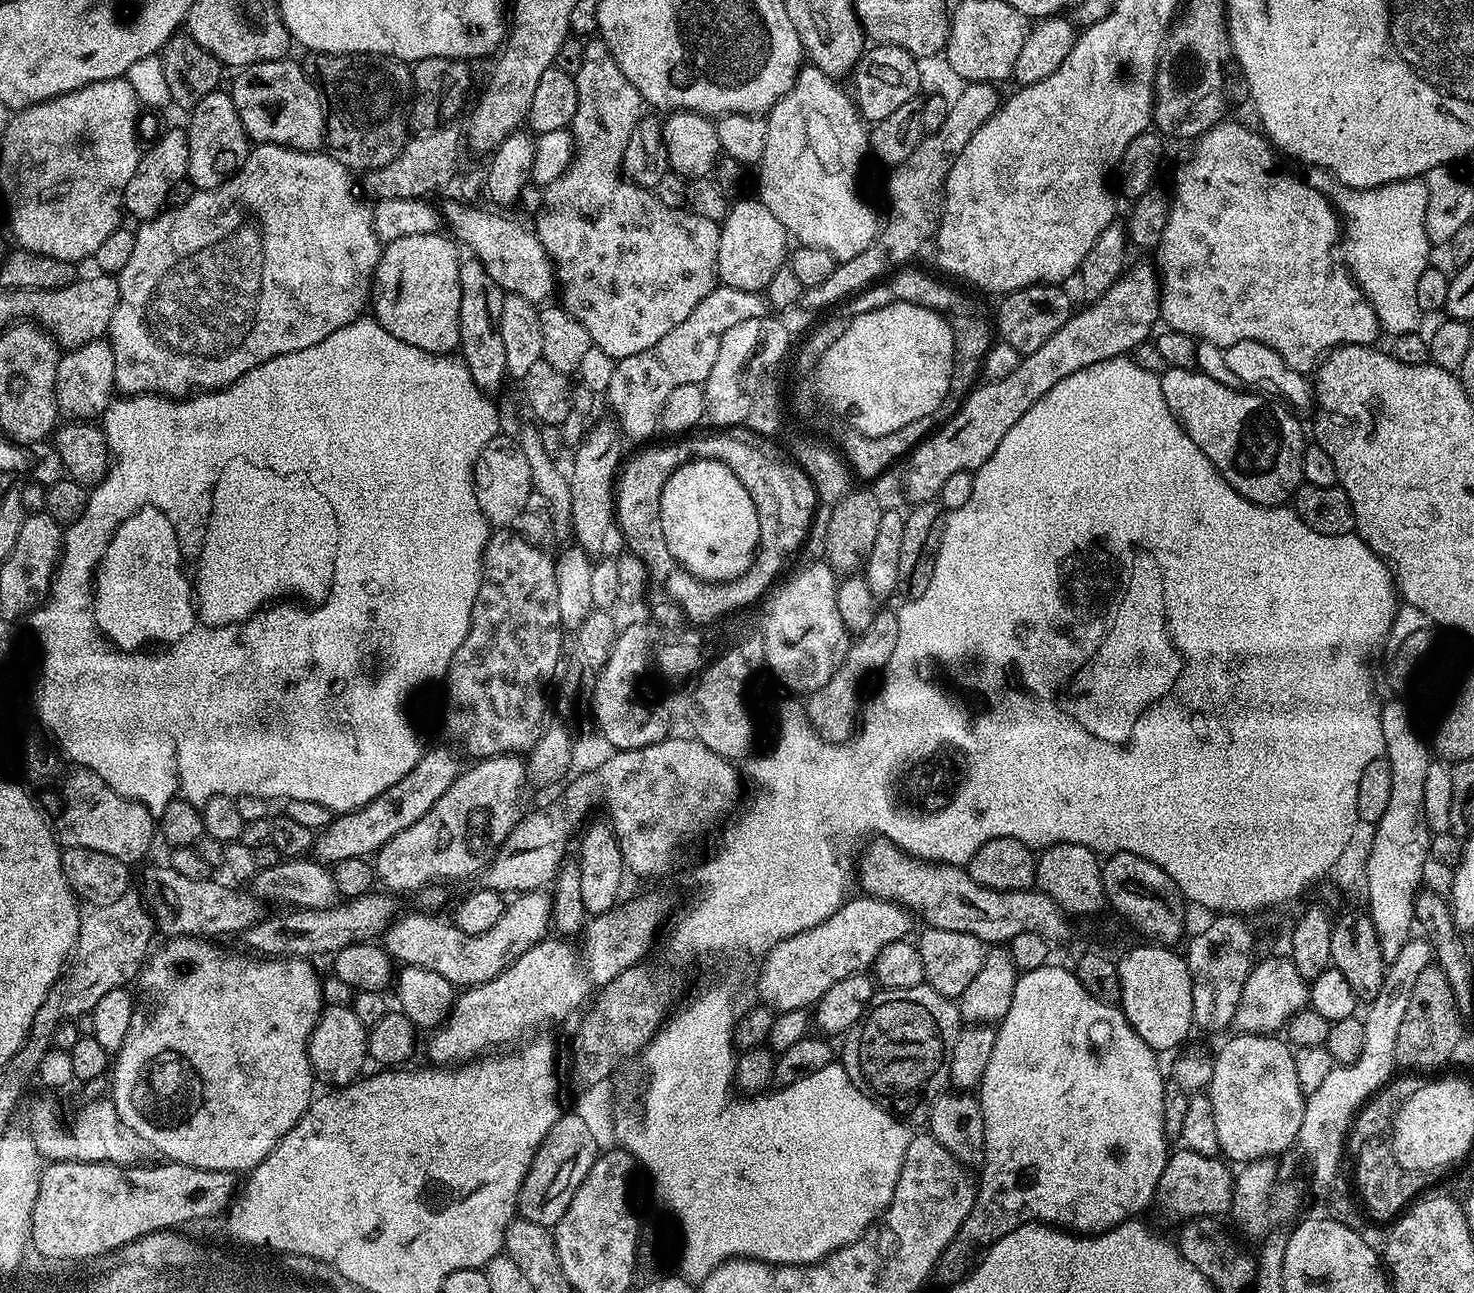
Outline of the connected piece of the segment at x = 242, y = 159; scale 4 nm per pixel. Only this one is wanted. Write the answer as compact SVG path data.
M217 90L206 94L190 109L192 121L186 124L188 141L190 142L190 166L187 179L192 180L192 188L219 188L231 176L240 171L240 167L248 161L250 141L242 126L242 118L238 118L238 110L234 110L234 102L227 91Z

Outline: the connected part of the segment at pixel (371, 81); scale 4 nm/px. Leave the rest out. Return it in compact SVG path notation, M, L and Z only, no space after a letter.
M313 52L307 58L306 71L315 79L326 105L326 148L331 156L356 174L367 174L397 160L410 132L406 117L414 95L412 68L393 56Z

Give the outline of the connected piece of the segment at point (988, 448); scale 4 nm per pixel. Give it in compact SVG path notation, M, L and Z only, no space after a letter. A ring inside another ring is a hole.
M1151 263L1150 265L1134 264L1125 271L1118 282L1114 282L1114 286L1110 286L1110 290L1106 290L1104 296L1089 303L1087 305L1089 308L1084 308L1081 312L1080 309L1073 311L1071 318L1062 326L1062 330L1058 330L1058 334L1053 334L1047 342L1038 346L1038 350L1027 353L1021 359L1018 370L1012 371L1007 378L988 380L984 385L981 383L972 388L965 396L963 403L952 412L953 416L940 429L936 428L931 435L921 440L912 449L906 460L908 469L904 472L904 488L908 491L912 502L935 501L946 478L950 478L950 474L975 473L977 468L981 468L991 458L994 450L998 450L1002 438L1010 434L1010 426L1014 426L1014 422L1018 422L1018 418L1022 418L1022 414L1026 414L1026 410L1030 410L1030 406L1034 406L1034 402L1038 402L1042 394L1049 392L1058 382L1062 382L1062 378L1070 378L1070 374L1078 370L1086 370L1086 366L1094 366L1098 362L1106 362L1115 356L1131 353L1157 331L1156 323L1159 325L1162 320L1160 278L1157 269Z

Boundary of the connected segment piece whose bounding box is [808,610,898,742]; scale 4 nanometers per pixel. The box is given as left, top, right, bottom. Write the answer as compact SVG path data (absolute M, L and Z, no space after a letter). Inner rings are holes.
M877 611L870 628L859 633L851 641L846 658L838 670L834 670L834 678L826 682L817 692L811 693L812 708L808 712L808 722L816 729L816 735L821 740L844 742L855 733L858 727L858 713L861 711L861 701L856 701L856 691L860 688L860 679L867 672L883 669L888 662L888 656L898 642L898 618L896 612Z

